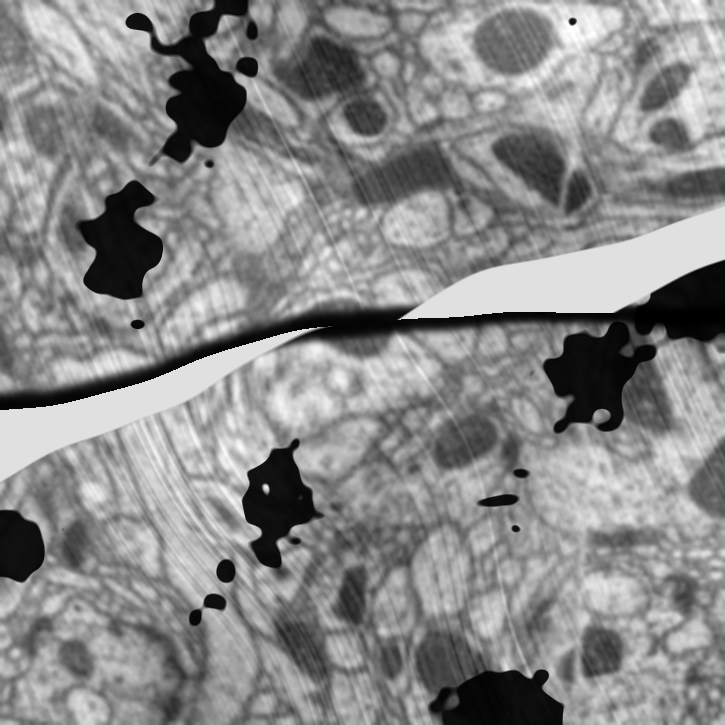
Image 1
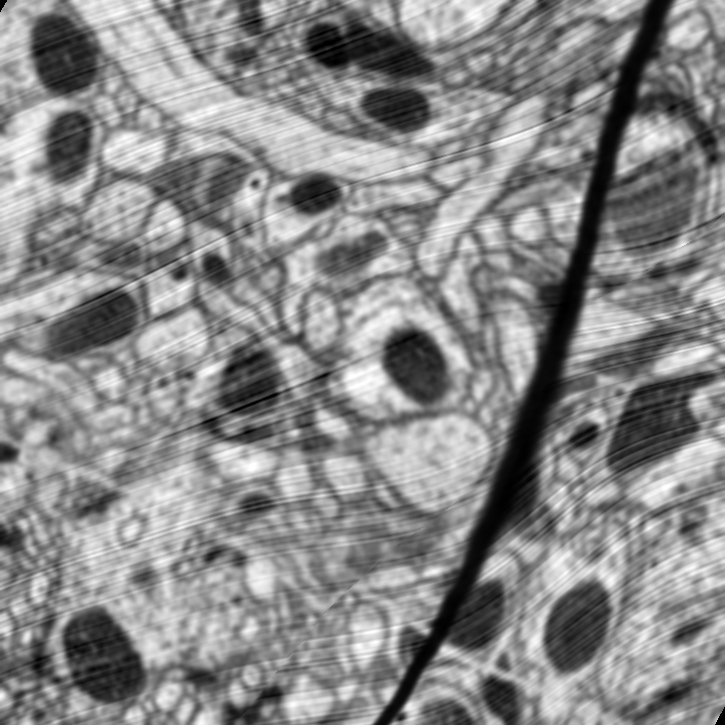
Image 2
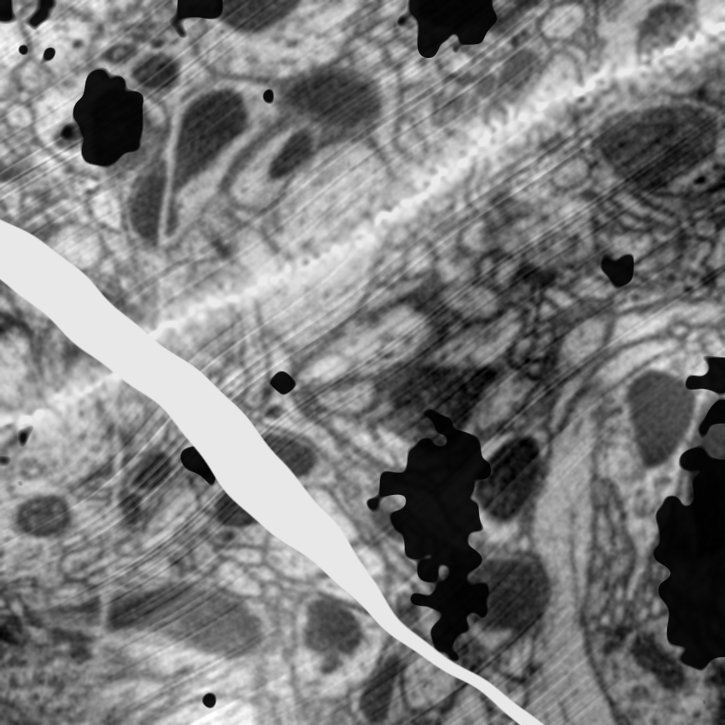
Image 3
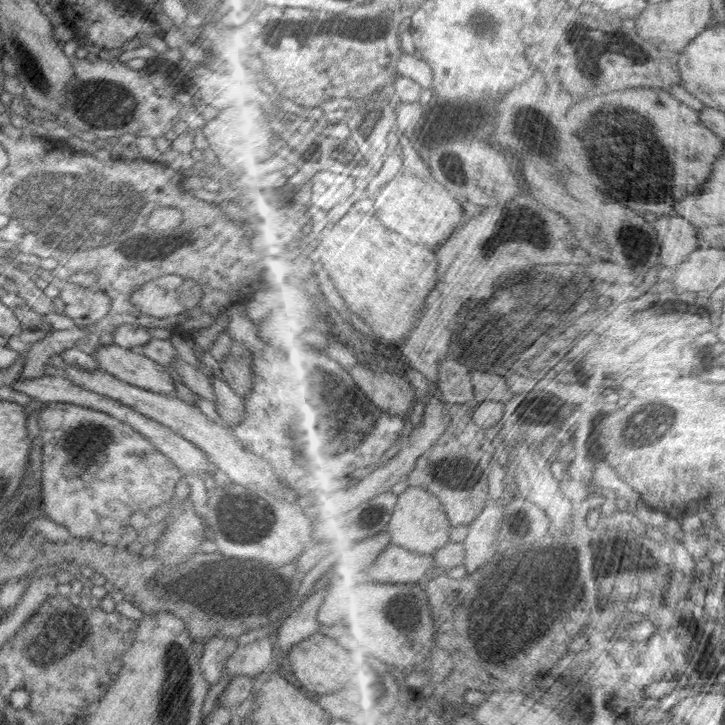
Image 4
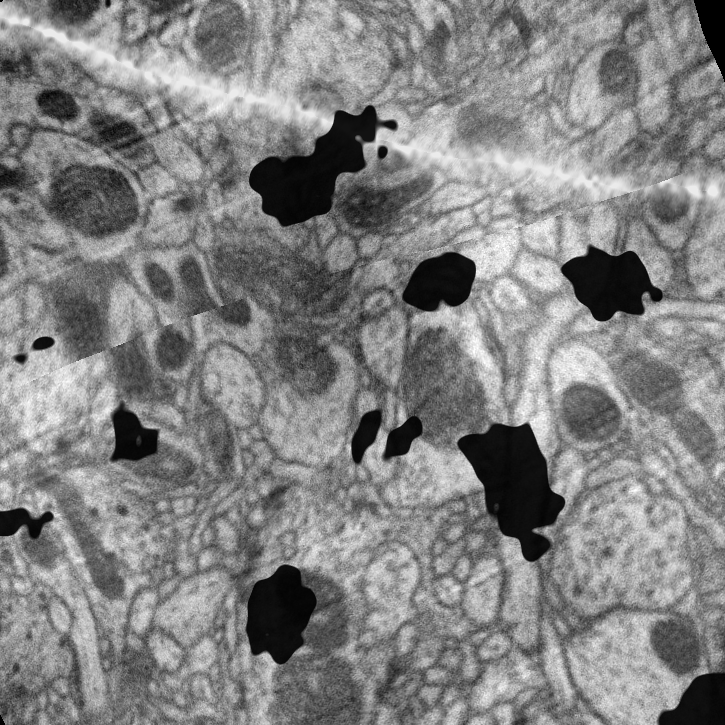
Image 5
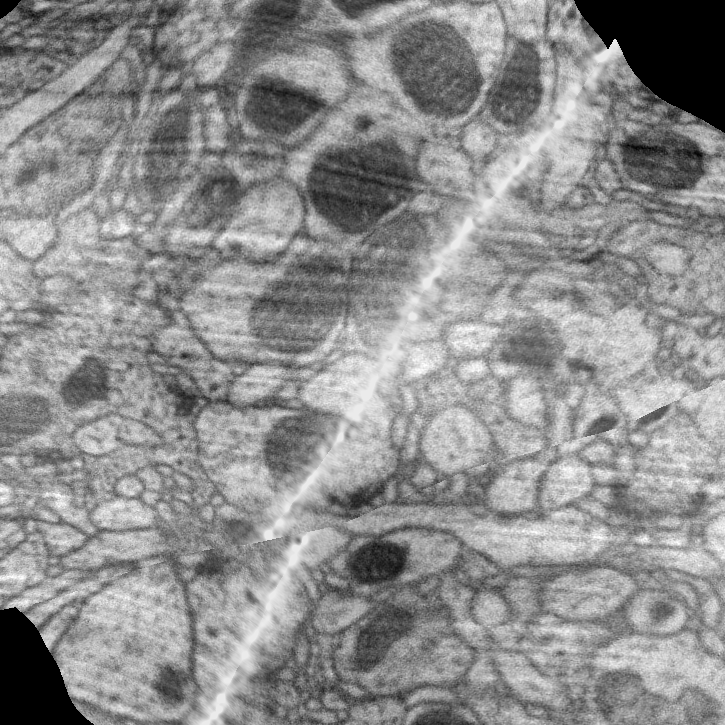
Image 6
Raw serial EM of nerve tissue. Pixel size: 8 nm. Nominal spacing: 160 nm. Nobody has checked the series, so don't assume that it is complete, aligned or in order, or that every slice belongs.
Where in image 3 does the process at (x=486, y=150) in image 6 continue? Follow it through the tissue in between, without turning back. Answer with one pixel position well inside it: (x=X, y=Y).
(x=104, y=204)

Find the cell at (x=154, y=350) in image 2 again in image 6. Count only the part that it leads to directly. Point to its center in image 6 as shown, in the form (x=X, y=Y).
(x=456, y=443)

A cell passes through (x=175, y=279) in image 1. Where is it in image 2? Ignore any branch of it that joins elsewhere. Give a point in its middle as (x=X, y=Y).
(x=526, y=225)

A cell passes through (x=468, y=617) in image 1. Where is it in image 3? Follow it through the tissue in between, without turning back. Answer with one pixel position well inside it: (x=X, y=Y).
(x=234, y=580)

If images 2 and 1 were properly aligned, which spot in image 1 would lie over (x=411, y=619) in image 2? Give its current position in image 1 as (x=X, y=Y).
(x=557, y=239)

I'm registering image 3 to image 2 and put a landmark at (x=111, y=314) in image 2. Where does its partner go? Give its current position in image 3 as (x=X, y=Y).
(x=333, y=628)

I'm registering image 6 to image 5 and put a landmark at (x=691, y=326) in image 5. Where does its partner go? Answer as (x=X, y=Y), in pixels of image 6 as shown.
(x=509, y=643)

